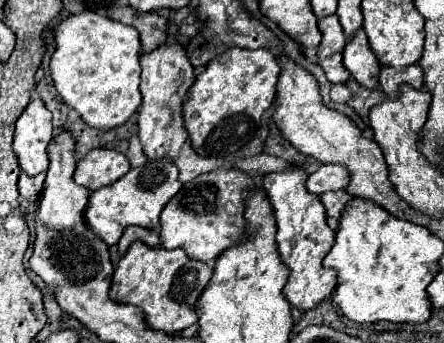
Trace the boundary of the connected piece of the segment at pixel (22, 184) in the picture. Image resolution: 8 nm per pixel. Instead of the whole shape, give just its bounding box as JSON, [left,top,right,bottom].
[19,172,45,202]

